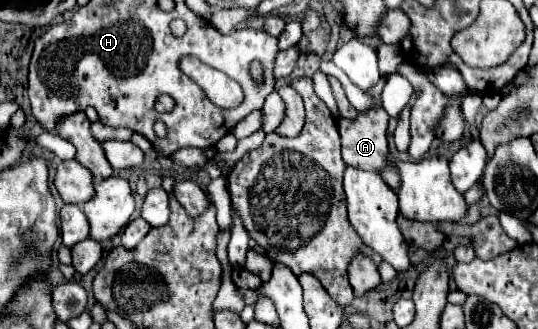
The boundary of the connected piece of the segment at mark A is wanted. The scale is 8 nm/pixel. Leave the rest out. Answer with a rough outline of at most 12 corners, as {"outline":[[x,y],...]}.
{"outline":[[360,112],[340,122],[346,166],[372,170],[392,188],[388,164],[388,114]]}

